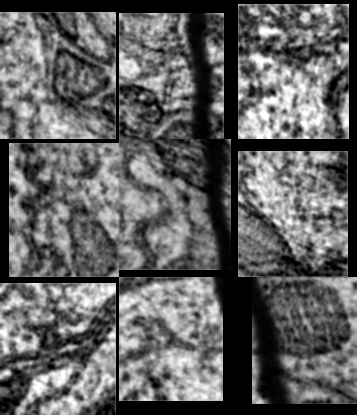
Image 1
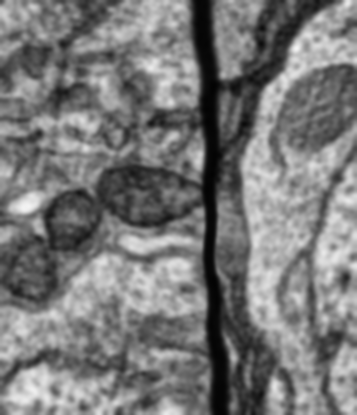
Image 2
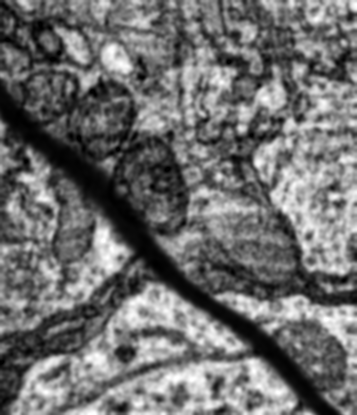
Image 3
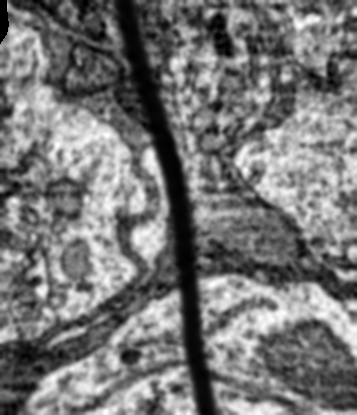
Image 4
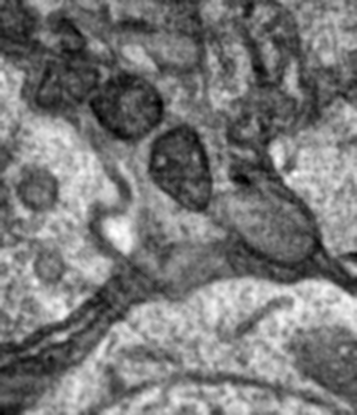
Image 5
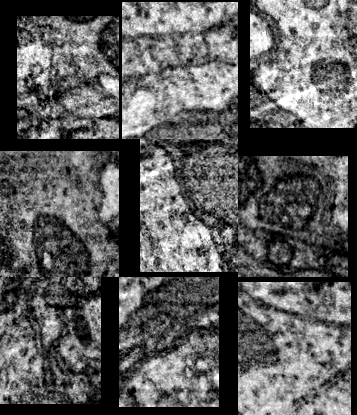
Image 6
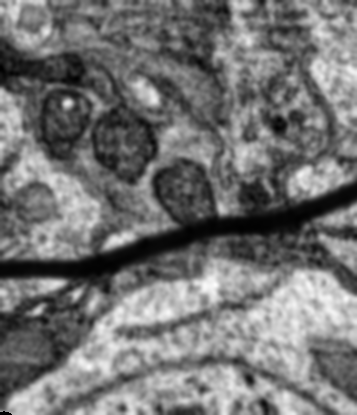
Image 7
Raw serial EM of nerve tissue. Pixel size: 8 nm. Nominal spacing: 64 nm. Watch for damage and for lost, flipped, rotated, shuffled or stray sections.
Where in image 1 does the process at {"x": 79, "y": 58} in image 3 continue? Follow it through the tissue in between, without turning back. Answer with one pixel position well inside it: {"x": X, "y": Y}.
{"x": 89, "y": 39}

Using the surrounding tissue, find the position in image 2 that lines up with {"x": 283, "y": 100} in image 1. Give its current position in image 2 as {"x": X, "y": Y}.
{"x": 127, "y": 34}

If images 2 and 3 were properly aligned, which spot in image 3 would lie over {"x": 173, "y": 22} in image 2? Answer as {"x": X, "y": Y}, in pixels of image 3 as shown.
{"x": 336, "y": 124}

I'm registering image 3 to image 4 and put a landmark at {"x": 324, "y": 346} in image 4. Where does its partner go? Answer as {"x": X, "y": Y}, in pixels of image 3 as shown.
{"x": 313, "y": 343}

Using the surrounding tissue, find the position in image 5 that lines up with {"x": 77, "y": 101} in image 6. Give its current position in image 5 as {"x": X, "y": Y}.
{"x": 183, "y": 50}

